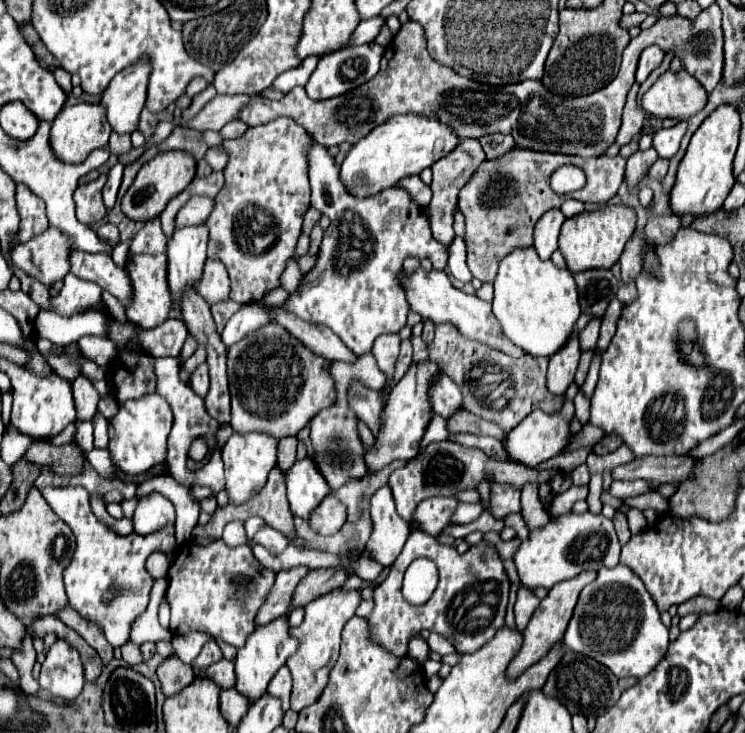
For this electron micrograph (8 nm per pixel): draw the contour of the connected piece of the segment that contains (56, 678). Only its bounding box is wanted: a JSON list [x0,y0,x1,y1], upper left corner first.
[40,639,84,701]

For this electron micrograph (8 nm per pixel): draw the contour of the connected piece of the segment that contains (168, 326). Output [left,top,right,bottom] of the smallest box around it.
[138,321,188,357]

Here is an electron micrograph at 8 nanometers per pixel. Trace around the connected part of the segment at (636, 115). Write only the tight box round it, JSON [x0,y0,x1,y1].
[616,83,644,145]

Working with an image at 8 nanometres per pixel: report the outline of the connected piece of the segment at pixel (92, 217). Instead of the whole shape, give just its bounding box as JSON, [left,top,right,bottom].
[74,175,106,225]

